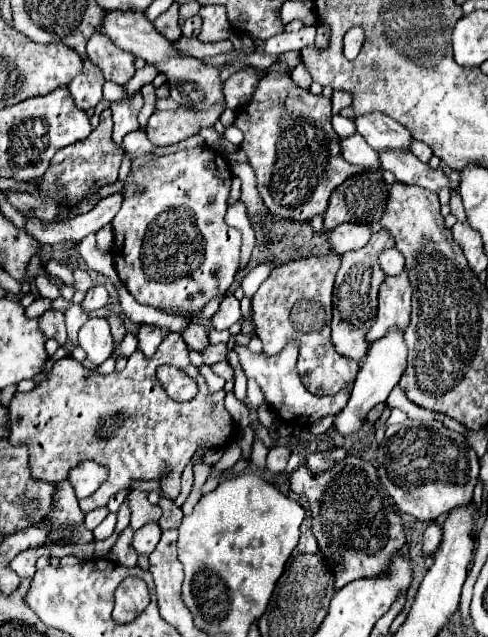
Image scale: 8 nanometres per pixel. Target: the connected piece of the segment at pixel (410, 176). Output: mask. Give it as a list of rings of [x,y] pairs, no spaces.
[[[384,151],[384,153],[380,153],[380,161],[382,161],[382,169],[392,171],[396,175],[396,179],[402,183],[420,185],[424,189],[432,189],[434,193],[438,193],[440,189],[452,191],[450,179],[440,167],[432,169],[428,163],[422,163],[412,153]]]

